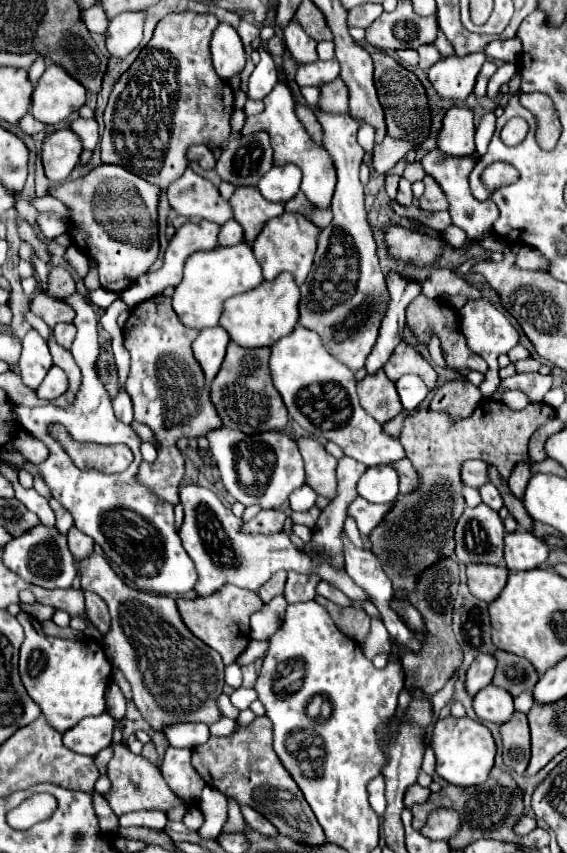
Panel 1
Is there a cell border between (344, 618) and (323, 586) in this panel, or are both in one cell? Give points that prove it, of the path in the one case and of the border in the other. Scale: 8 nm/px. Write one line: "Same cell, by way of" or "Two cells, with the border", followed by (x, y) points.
Two cells, with the border (317, 594), (339, 605), (341, 608), (348, 608), (353, 604)

